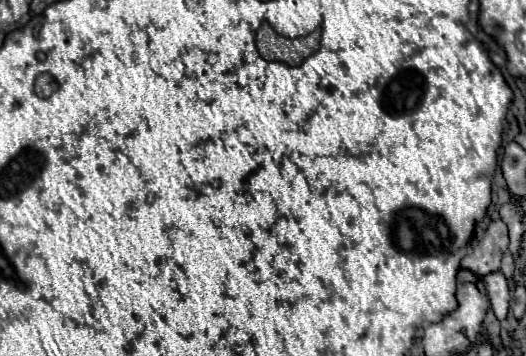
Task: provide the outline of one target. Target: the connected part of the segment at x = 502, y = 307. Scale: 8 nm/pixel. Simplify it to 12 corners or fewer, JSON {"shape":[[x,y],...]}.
{"shape":[[502,271],[484,277],[495,316],[504,319],[510,291]]}

